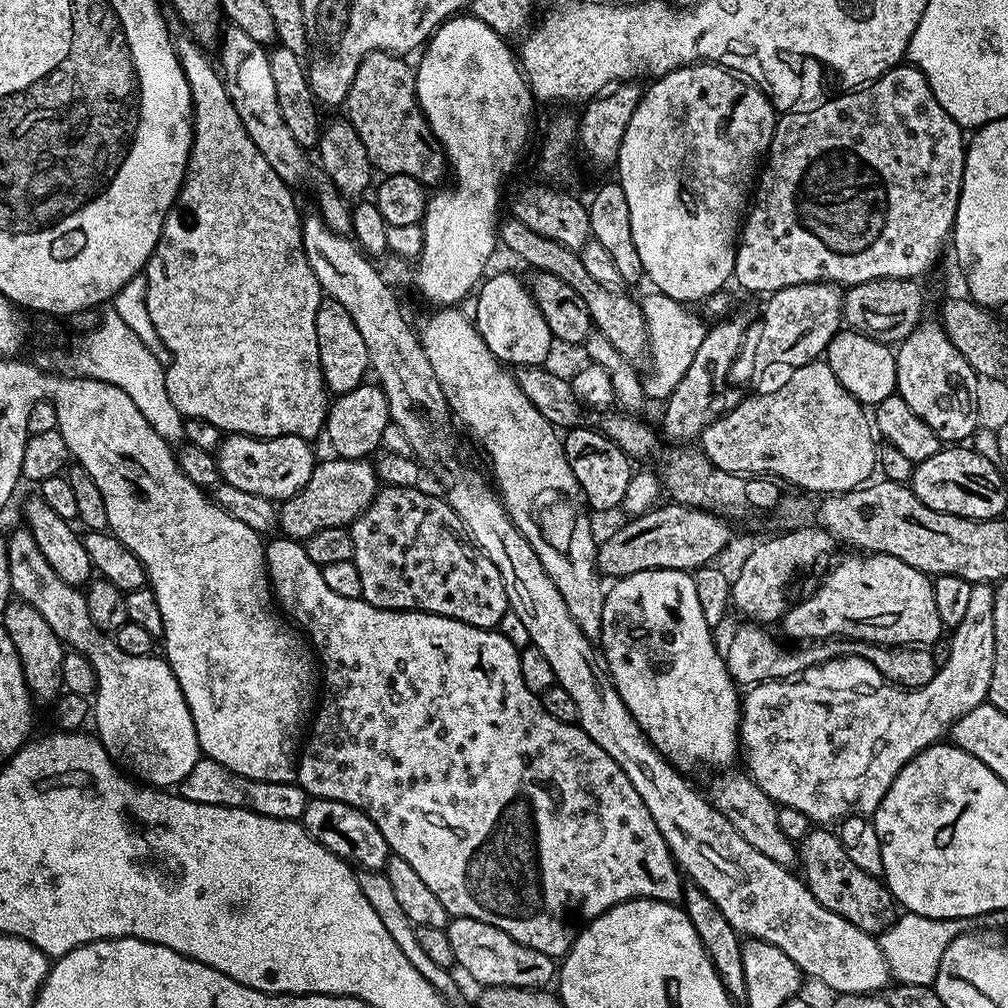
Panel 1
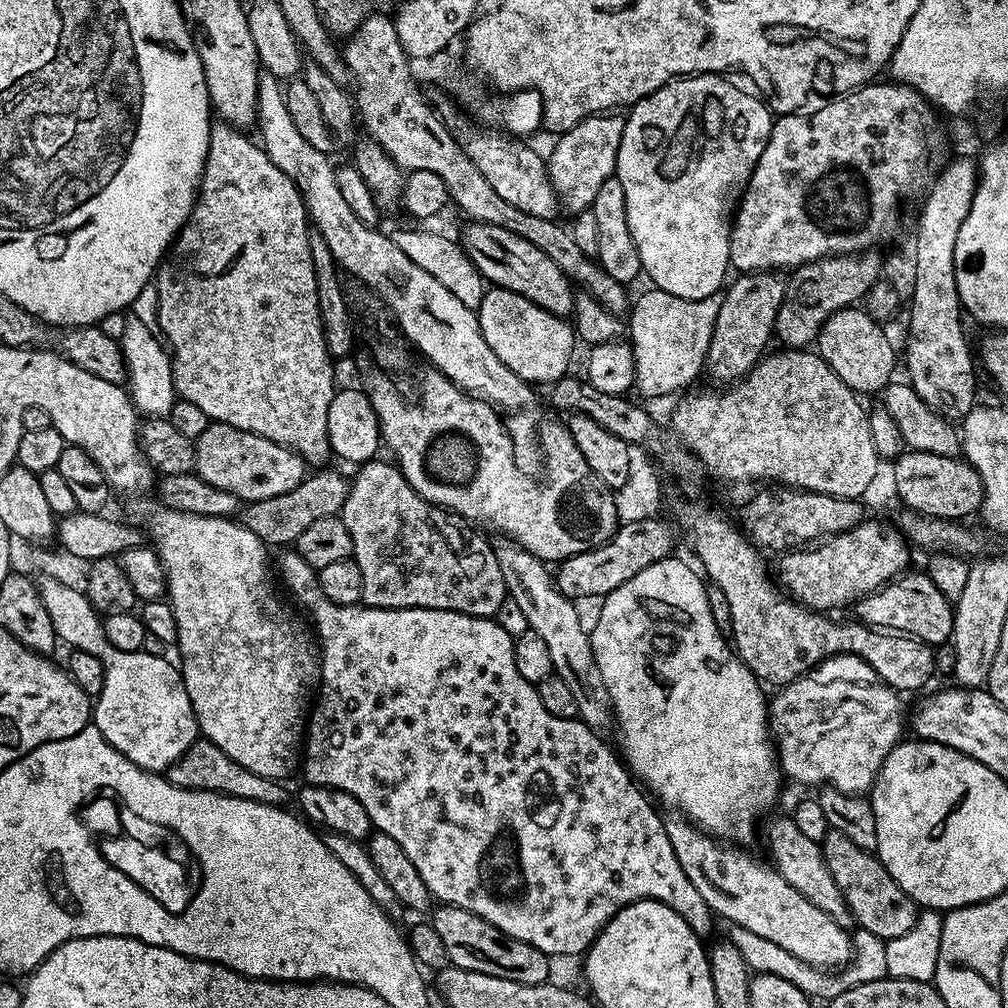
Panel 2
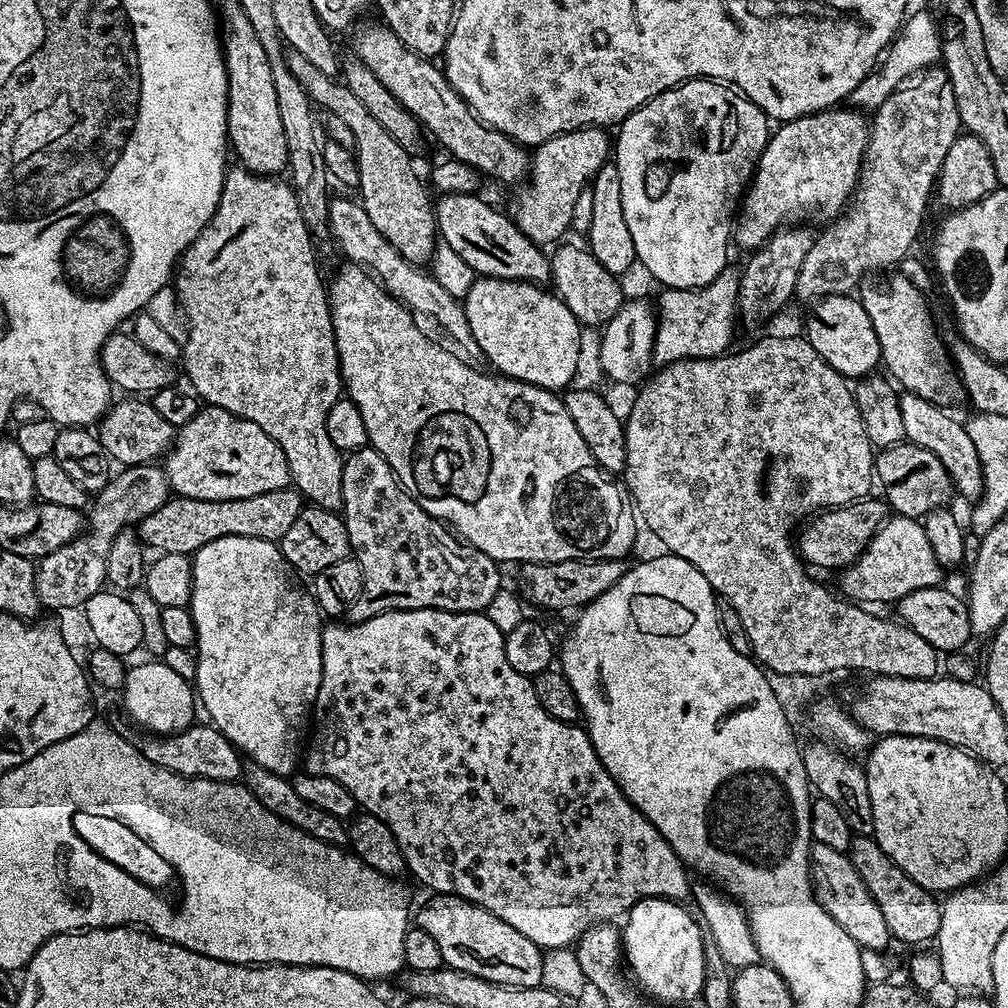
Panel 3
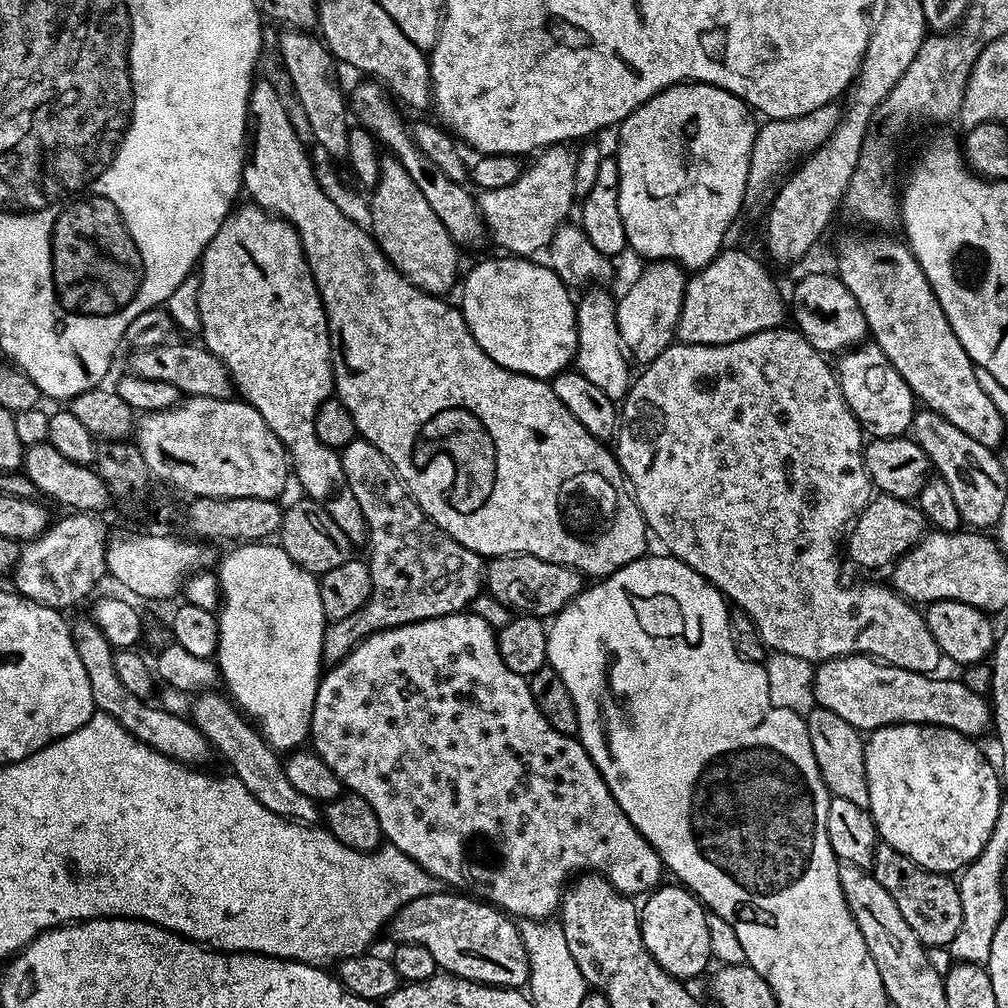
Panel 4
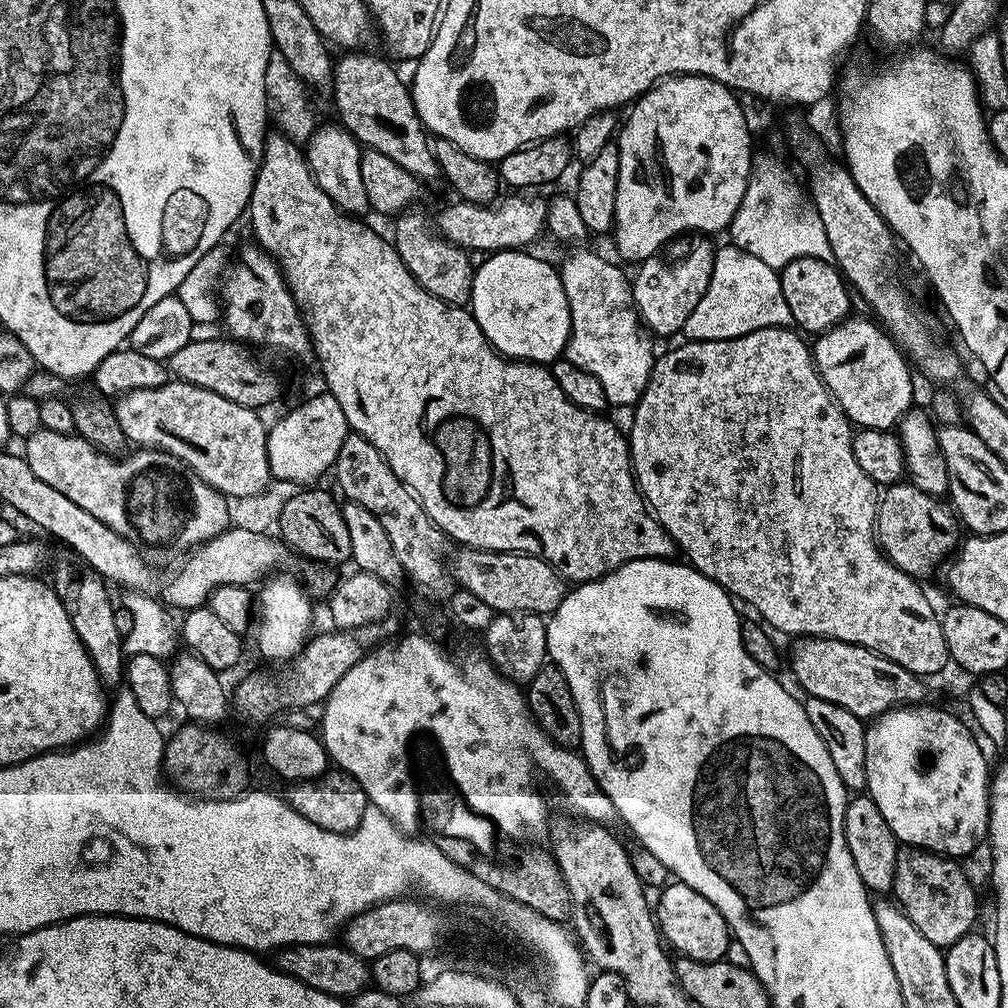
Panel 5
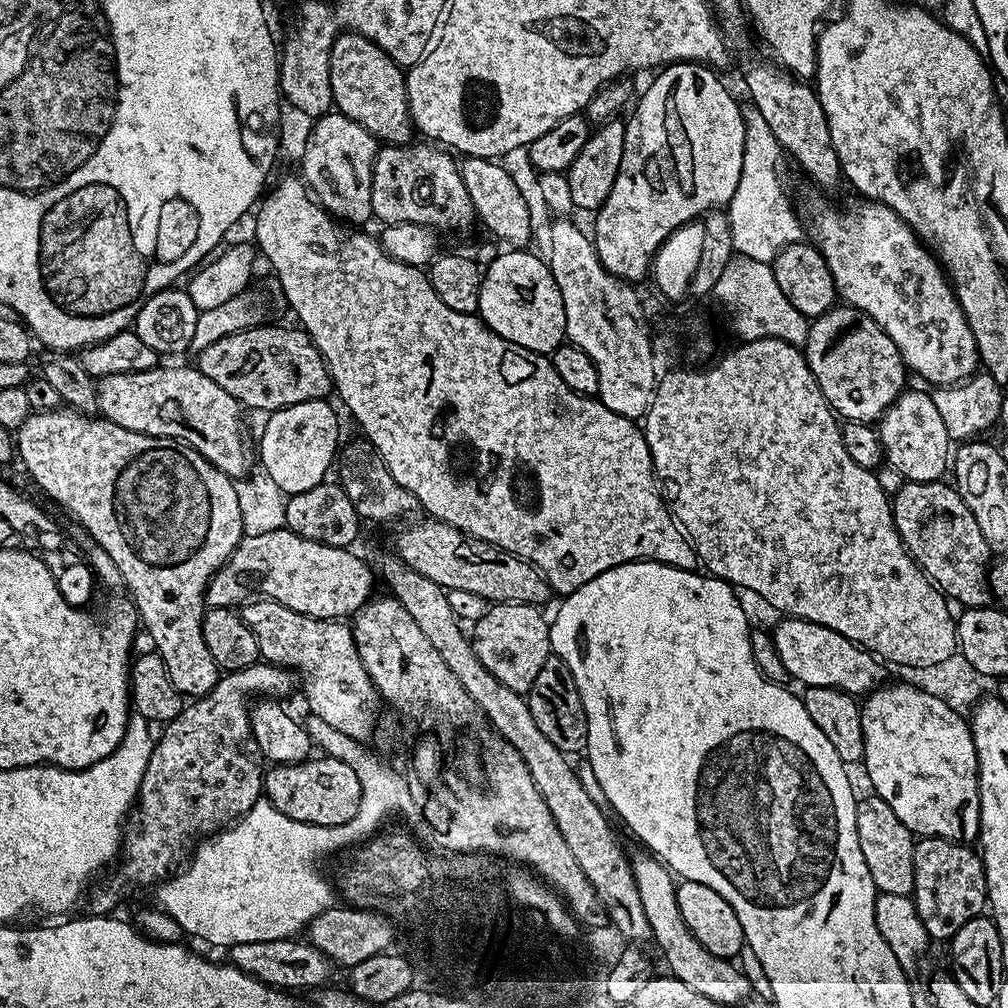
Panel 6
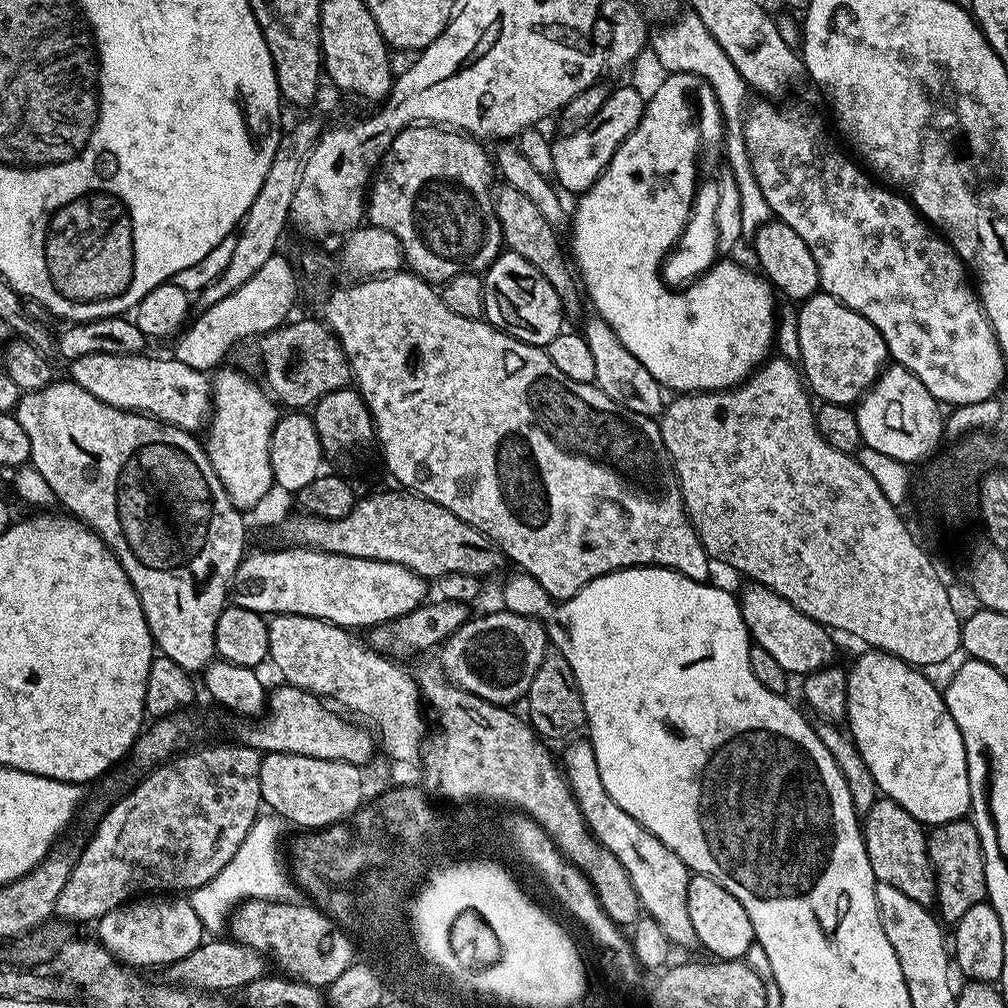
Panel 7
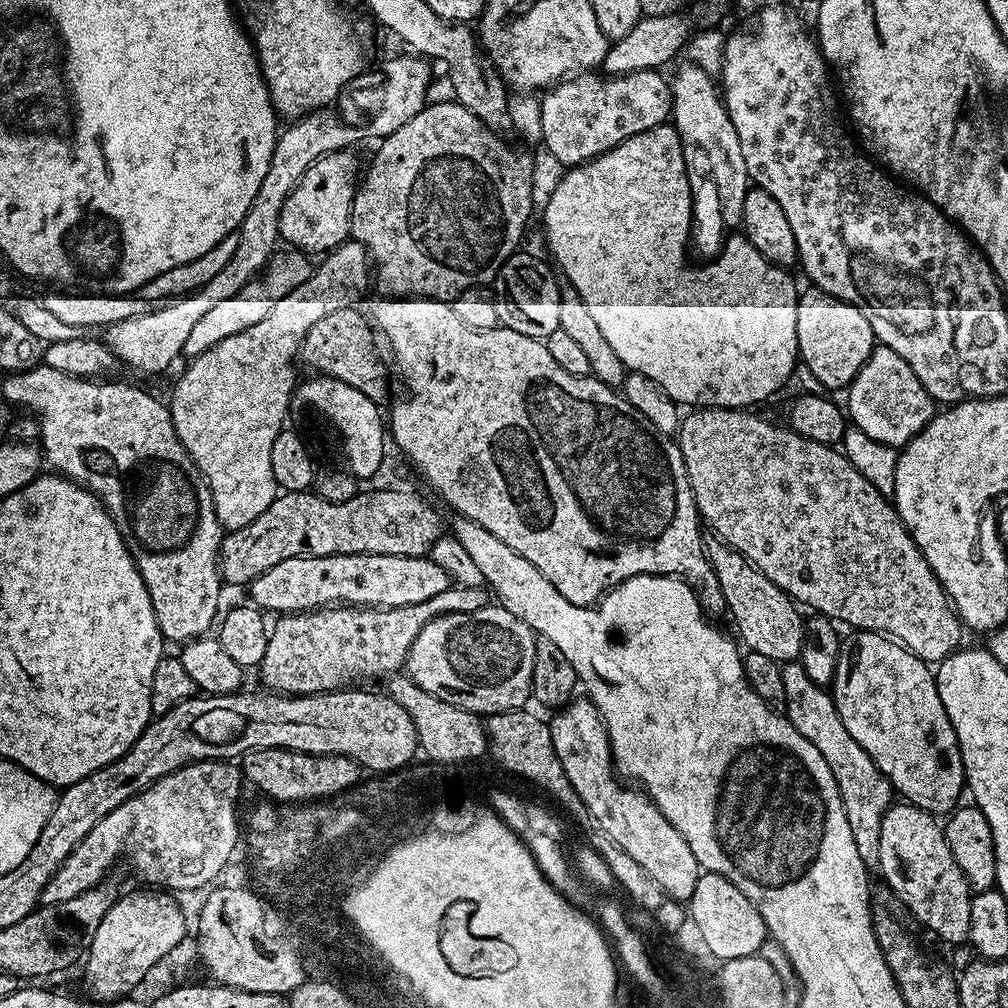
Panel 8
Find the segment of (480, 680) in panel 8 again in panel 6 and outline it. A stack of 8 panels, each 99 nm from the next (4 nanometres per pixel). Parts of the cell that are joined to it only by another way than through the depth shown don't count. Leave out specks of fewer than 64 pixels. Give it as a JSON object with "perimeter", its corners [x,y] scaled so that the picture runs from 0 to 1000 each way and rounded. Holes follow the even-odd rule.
{"perimeter":[[[489,598],[477,615],[471,616],[469,627],[466,627],[468,644],[472,647],[498,677],[498,681],[506,681],[506,685],[523,688],[530,681],[530,673],[534,673],[534,665],[538,665],[538,657],[548,647],[548,629],[545,616],[540,616],[537,604],[531,599],[494,599]]]}

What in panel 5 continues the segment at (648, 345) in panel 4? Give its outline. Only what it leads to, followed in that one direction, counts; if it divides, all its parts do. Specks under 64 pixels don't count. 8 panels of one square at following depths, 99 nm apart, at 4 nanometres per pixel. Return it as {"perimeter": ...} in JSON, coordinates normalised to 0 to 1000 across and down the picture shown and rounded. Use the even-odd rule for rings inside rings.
{"perimeter":[[[705,237],[688,238],[690,239],[686,239],[679,254],[666,259],[667,266],[662,266],[655,256],[644,256],[634,259],[632,266],[635,267],[632,268],[631,275],[626,275],[627,299],[631,302],[631,310],[640,326],[652,334],[674,330],[704,283],[710,246],[702,239]]]}

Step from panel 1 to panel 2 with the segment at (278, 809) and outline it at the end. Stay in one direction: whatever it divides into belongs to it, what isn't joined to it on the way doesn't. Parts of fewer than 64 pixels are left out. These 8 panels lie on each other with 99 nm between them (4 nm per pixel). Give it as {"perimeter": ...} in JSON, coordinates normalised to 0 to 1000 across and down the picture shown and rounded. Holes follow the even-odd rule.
{"perimeter":[[[201,732],[192,735],[188,744],[185,744],[185,748],[177,756],[168,760],[165,769],[169,777],[185,784],[204,784],[232,792],[244,792],[248,796],[275,800],[287,797],[285,795],[286,786],[282,783],[283,779],[279,775],[260,772],[260,768],[252,768],[249,764],[244,764],[244,760],[236,760],[236,756],[232,756],[232,752],[228,752],[228,748],[216,744],[216,740],[212,740],[212,736]]]}

